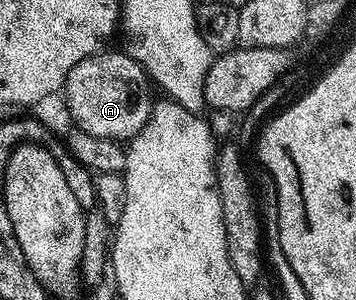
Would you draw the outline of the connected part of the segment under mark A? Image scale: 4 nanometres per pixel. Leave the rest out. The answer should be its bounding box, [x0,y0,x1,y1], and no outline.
[62,51,154,143]

